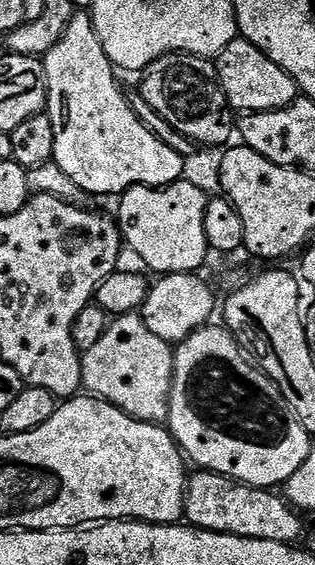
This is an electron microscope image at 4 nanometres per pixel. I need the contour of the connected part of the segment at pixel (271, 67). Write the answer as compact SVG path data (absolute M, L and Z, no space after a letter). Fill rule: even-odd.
M234 38L222 50L222 54L215 57L216 73L220 79L222 90L226 94L228 104L240 114L250 112L269 112L279 108L289 108L298 99L298 89L294 78L278 66L278 62L270 62L258 46L249 40Z

